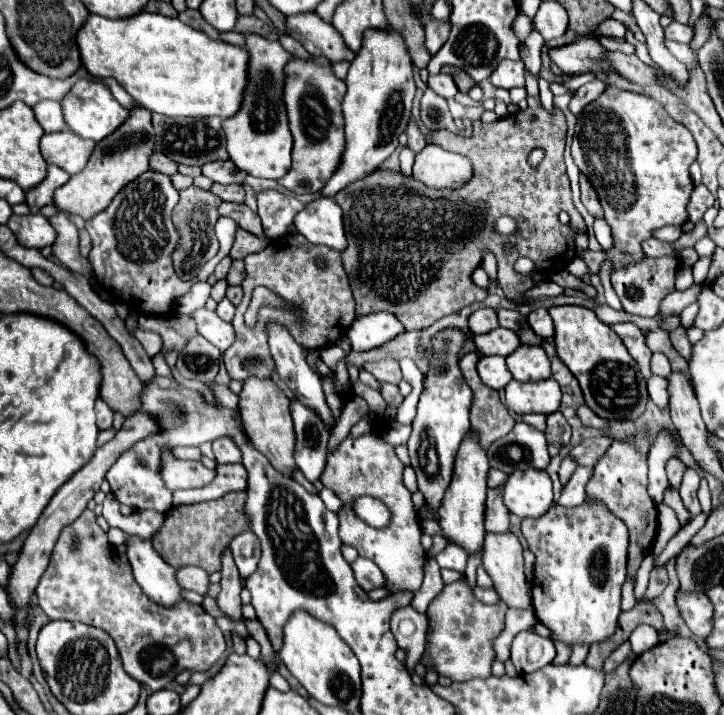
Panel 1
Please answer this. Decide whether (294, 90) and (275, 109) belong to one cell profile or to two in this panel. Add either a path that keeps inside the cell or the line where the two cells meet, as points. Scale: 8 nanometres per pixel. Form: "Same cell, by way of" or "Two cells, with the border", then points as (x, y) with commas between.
Two cells, with the border (292, 161), (294, 138), (291, 134), (288, 112), (286, 111), (286, 104), (283, 98), (286, 82), (285, 68), (294, 57)

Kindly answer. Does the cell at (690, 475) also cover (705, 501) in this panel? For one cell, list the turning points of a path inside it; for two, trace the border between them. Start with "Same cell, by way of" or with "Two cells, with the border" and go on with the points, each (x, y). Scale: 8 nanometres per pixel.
Two cells, with the border (702, 478), (697, 493), (702, 511)

